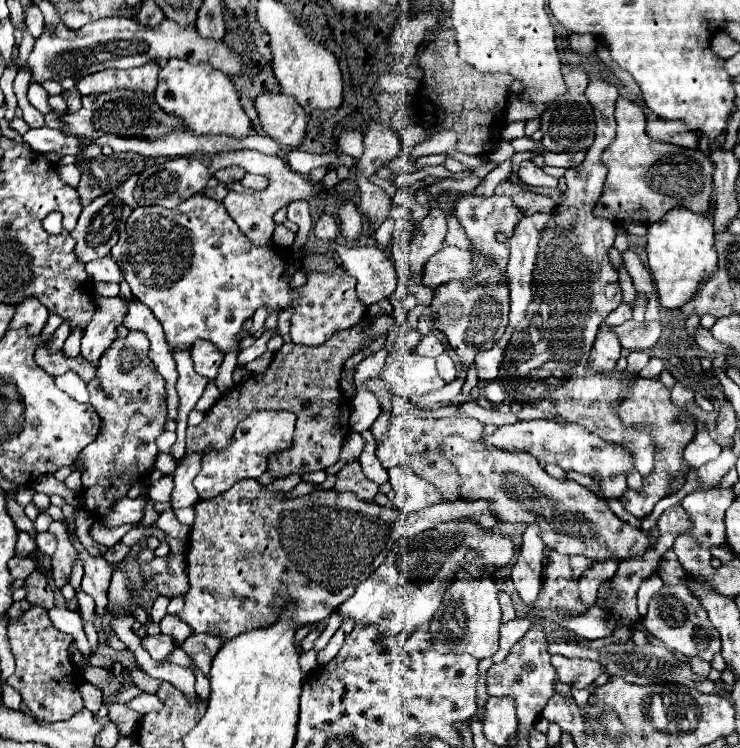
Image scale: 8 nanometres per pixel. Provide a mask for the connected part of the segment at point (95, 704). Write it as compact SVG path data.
M80 682L80 692L84 696L84 708L88 708L90 712L98 712L102 706L102 694L100 688L90 684L90 682Z

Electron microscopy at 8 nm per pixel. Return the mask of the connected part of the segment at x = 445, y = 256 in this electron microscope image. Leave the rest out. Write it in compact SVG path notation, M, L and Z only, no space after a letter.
M444 244L442 250L436 252L424 266L424 286L434 292L440 284L454 278L466 278L470 272L470 252Z

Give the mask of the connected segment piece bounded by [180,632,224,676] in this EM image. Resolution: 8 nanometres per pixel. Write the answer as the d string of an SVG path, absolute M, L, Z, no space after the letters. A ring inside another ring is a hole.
M204 632L204 634L194 634L194 636L190 636L186 642L180 644L180 648L182 648L184 652L188 652L188 654L194 658L196 666L208 676L212 658L214 658L214 654L218 652L218 648L220 648L222 644L224 644L222 636L218 638L216 634L212 636L212 632Z

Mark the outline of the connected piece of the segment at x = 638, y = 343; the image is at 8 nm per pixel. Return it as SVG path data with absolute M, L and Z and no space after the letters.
M628 320L614 328L614 332L620 336L620 344L628 350L646 350L654 346L660 338L660 322L644 320Z

